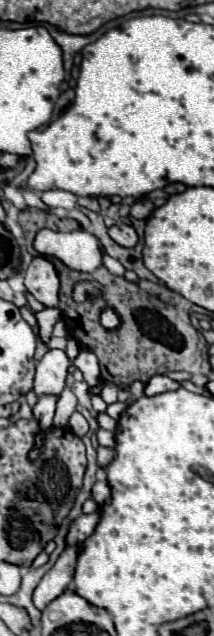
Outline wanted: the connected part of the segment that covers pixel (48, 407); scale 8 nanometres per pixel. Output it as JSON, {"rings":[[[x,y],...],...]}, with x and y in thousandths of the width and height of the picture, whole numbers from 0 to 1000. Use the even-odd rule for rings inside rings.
{"rings":[[[206,621],[178,627],[178,634],[150,640],[159,659],[178,665],[224,665],[224,675],[243,671],[243,656],[252,656],[252,637],[262,637],[262,621]]]}

